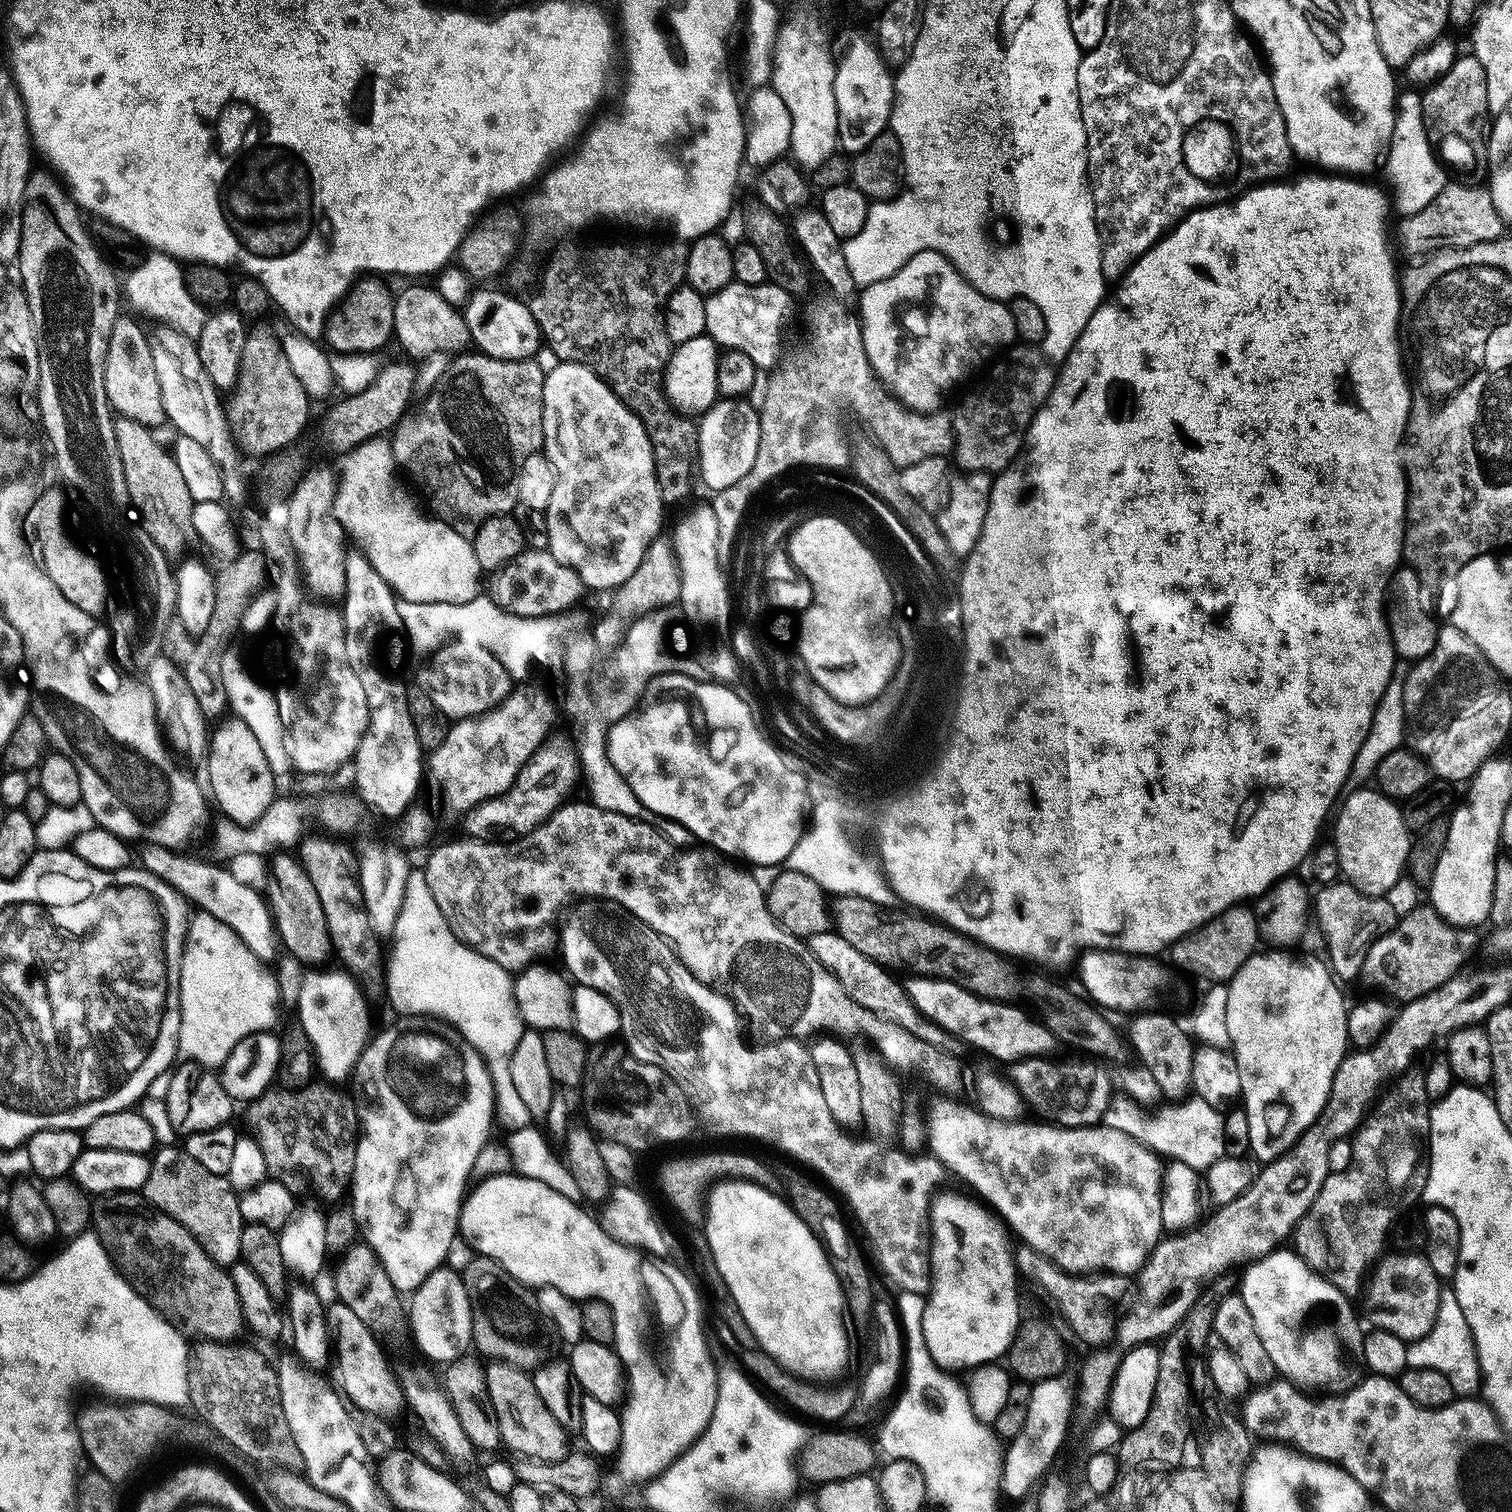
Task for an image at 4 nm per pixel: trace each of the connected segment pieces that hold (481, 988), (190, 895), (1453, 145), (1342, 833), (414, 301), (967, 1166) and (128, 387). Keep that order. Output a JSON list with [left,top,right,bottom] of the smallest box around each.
[[386,871,530,1130],[138,844,278,962],[1422,54,1490,172],[1331,786,1413,897],[394,282,473,362],[926,1098,1165,1278],[104,314,165,430]]

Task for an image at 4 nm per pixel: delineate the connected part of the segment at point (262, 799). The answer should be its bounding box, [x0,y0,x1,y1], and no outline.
[206,718,277,824]

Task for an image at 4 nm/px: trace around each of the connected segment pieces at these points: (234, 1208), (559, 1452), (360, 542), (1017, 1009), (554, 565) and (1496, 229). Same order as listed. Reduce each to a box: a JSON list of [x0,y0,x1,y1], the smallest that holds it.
[[142,1145,244,1268],[485,1362,570,1460],[332,438,482,604],[906,976,1058,1062],[488,548,586,616],[1394,182,1506,254]]

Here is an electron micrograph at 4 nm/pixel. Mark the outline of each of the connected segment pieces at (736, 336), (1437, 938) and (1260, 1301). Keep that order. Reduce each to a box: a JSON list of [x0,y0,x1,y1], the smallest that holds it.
[[705,282,793,370],[1359,906,1476,1001],[1238,1251,1362,1394]]

